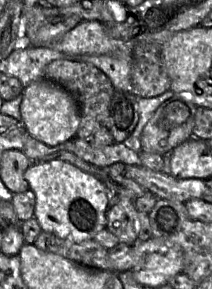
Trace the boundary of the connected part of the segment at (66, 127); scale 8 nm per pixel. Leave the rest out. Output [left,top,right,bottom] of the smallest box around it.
[20,78,80,146]

